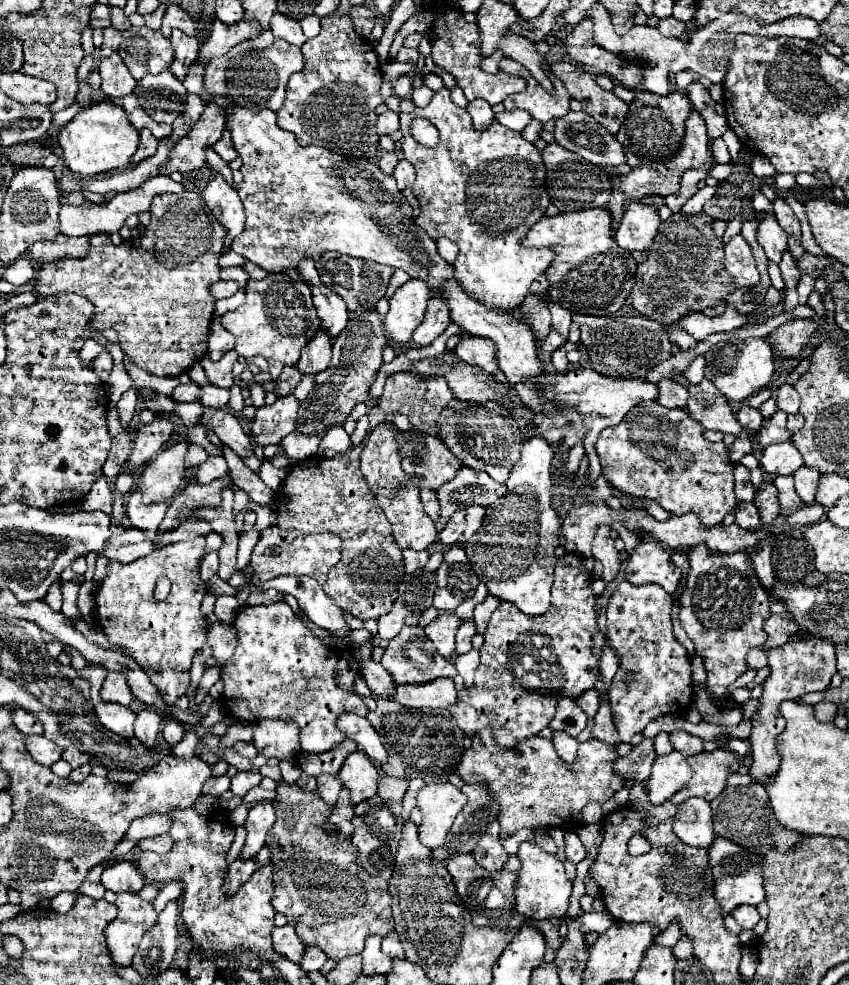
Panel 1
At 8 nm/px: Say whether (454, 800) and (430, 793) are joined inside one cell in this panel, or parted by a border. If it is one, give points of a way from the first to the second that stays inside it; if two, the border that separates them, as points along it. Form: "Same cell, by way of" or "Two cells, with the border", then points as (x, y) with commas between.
Same cell, by way of (445, 795)

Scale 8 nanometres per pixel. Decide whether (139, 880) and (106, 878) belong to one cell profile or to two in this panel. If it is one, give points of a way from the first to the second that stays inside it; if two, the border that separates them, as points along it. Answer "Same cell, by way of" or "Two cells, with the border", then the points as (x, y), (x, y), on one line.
Same cell, by way of (132, 876)

